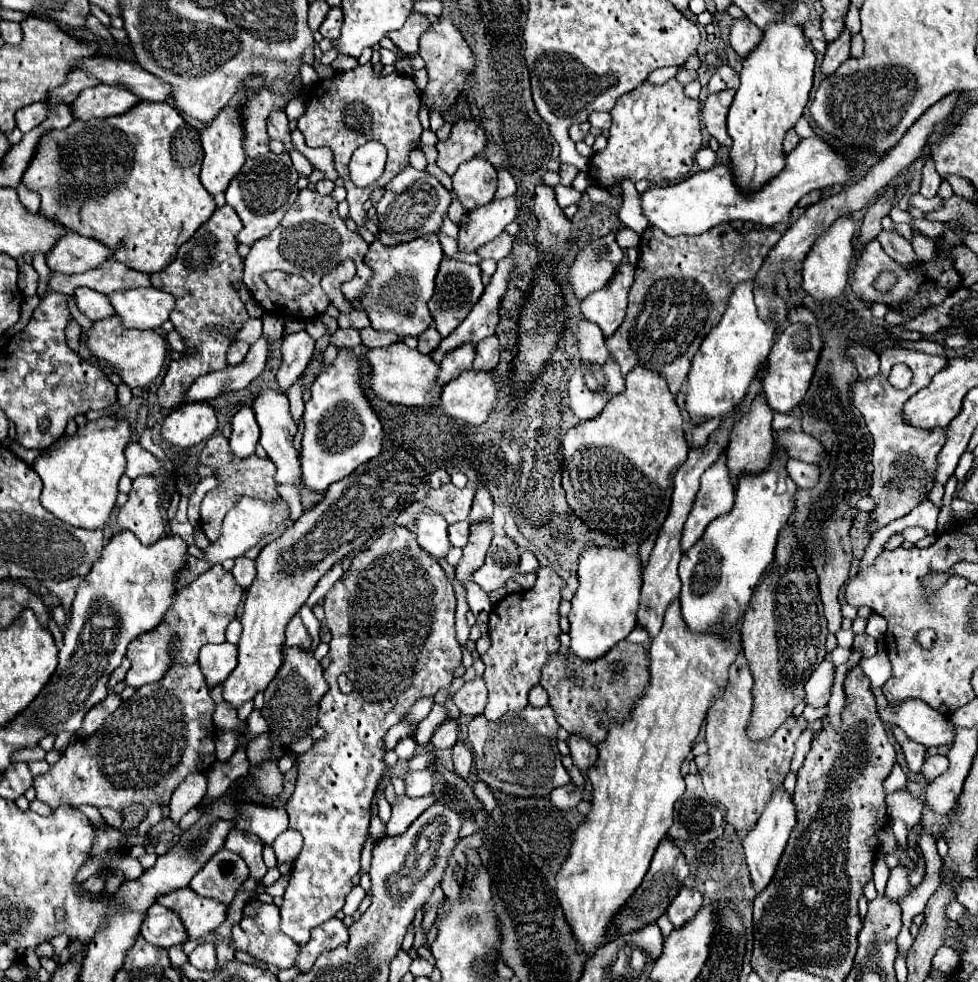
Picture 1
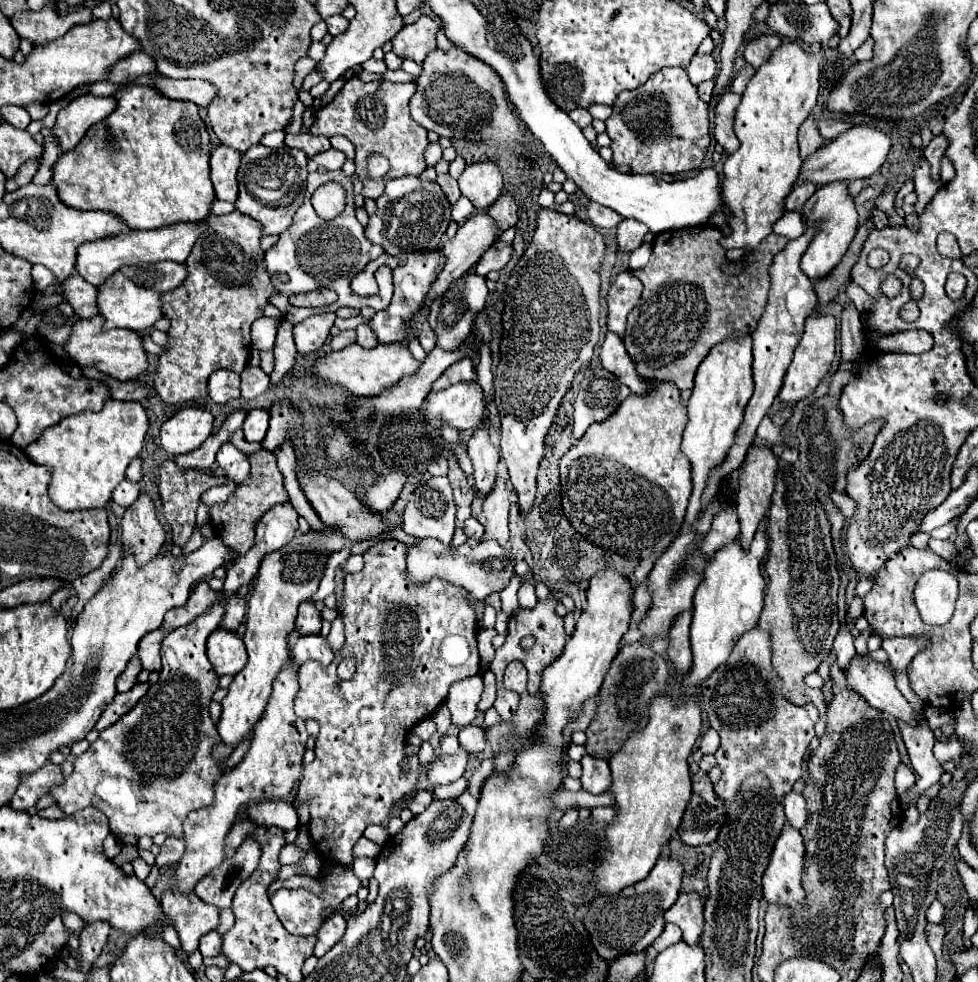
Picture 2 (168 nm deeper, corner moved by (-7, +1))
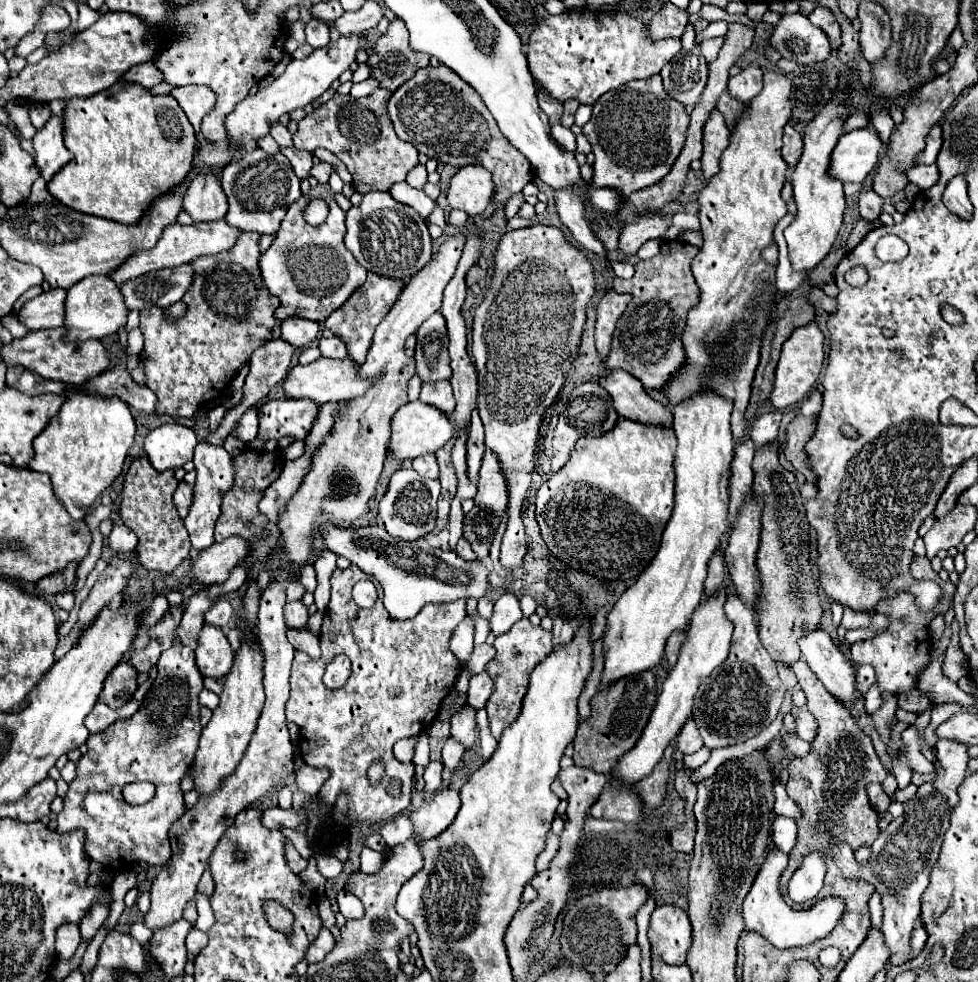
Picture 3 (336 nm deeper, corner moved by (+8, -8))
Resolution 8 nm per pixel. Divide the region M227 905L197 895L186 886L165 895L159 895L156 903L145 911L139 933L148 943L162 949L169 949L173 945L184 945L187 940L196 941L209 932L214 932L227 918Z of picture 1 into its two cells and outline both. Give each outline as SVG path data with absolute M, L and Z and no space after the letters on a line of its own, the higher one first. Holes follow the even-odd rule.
M189 886L159 895L156 902L176 913L191 941L196 941L209 932L215 933L215 929L227 918L227 905L197 895Z
M157 902L145 911L139 933L151 945L165 950L173 945L184 945L189 940L185 926L176 913Z

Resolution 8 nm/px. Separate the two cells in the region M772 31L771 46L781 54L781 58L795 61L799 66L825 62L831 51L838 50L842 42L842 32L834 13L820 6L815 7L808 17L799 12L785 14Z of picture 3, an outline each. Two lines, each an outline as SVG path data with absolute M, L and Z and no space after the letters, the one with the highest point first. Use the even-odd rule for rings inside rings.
M817 6L808 16L808 19L826 33L832 50L838 50L842 42L842 32L834 13L829 9Z
M799 12L782 16L772 31L771 46L799 66L825 62L832 51L826 33Z

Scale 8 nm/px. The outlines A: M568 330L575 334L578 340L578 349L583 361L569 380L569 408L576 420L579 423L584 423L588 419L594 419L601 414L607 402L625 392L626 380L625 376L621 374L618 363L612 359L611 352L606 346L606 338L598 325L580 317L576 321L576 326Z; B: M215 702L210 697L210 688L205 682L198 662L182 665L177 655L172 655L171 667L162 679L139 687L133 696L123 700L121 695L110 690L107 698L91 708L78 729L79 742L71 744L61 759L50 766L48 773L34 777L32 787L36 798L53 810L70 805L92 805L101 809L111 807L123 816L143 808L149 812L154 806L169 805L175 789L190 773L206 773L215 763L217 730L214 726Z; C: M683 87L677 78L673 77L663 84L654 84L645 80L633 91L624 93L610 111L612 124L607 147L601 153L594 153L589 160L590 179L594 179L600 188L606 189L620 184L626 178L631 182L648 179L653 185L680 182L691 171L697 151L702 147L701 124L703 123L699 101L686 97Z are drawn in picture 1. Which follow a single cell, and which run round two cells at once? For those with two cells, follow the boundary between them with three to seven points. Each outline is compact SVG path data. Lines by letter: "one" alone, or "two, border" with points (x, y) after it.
A: two, border (611, 358), (603, 364), (583, 362)
B: two, border (123, 700), (89, 736), (79, 739)
C: one

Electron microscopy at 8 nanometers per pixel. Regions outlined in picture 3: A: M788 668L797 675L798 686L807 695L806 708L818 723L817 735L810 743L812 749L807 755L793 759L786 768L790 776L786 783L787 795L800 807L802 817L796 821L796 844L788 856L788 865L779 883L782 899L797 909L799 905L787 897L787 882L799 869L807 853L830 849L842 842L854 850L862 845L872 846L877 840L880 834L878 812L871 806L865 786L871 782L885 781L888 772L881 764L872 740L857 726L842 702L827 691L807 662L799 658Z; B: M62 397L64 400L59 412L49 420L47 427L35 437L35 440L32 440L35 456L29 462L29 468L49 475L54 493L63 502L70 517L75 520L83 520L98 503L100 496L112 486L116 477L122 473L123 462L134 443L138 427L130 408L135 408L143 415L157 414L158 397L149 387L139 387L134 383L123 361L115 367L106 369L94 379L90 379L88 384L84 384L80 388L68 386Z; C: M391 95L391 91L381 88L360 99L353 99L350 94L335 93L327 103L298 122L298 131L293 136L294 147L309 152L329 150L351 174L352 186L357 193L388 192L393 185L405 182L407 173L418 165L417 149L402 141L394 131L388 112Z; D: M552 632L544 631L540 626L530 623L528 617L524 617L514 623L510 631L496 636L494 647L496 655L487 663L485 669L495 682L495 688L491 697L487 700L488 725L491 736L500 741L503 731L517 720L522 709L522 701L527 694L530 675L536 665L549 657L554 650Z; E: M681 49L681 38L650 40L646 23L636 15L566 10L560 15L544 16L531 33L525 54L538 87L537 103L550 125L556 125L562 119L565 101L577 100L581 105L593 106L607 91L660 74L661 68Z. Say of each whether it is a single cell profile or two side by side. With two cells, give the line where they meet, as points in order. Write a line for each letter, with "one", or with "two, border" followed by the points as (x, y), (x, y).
A: one
B: two, border (81, 387), (103, 396), (118, 396), (129, 408)
C: one
D: one
E: two, border (538, 88), (544, 89), (562, 103)

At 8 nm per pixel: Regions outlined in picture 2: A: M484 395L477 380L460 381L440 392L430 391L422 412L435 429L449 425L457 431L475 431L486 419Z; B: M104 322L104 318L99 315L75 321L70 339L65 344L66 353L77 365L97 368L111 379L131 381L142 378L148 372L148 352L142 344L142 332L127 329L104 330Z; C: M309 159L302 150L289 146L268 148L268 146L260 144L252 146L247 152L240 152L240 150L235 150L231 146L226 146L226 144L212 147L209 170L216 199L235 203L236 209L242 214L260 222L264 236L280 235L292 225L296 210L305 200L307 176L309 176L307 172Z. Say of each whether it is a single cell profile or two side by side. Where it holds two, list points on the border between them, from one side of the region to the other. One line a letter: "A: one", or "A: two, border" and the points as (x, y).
A: one
B: one
C: two, border (243, 152), (236, 174), (238, 190), (235, 203)

